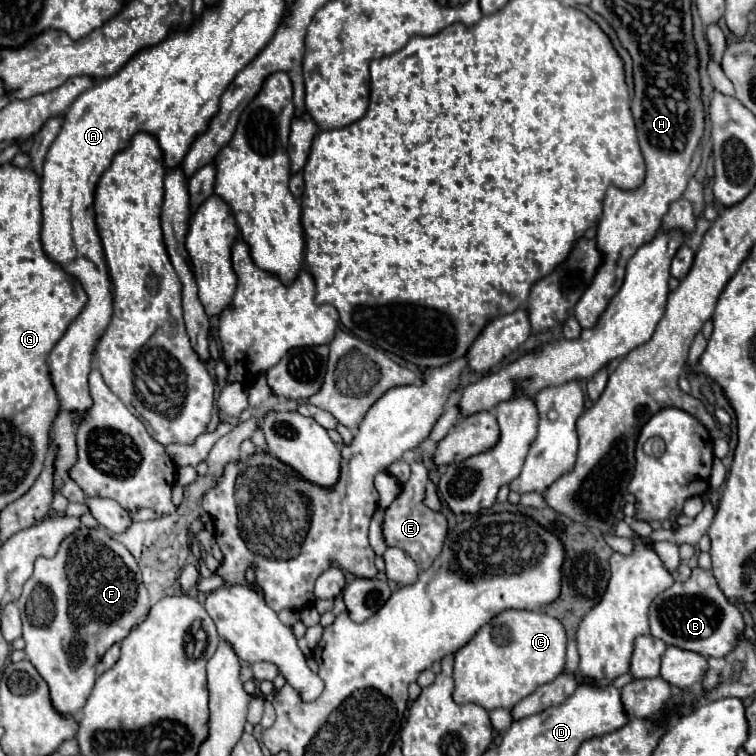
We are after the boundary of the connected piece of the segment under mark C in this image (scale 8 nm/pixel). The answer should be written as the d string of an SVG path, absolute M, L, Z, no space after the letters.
M504 610L456 652L454 700L478 704L486 710L514 708L538 686L552 682L566 664L566 630L562 622L532 610Z

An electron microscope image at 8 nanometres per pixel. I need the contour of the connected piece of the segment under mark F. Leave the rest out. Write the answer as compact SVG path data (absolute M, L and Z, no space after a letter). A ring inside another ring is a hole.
M102 526L84 528L66 536L54 558L38 558L34 564L34 574L24 584L22 596L18 598L18 608L24 624L26 658L36 666L40 676L50 686L50 698L58 712L76 716L84 702L88 700L96 682L96 664L102 654L116 642L124 640L134 626L138 626L150 612L148 590L142 584L142 574L134 556L116 542Z

